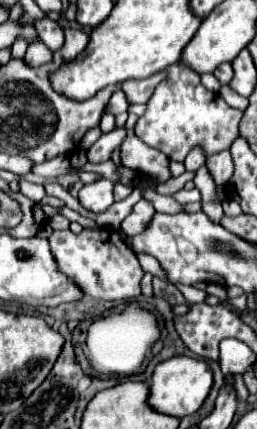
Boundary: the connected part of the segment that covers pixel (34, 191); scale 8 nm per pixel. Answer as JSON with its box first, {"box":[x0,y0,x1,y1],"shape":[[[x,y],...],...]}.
{"box":[19,180,45,202],"shape":[[[19,180],[21,184],[21,194],[25,194],[27,198],[39,202],[43,196],[45,196],[45,186],[43,184],[33,184],[33,182],[27,182],[27,180]]]}

